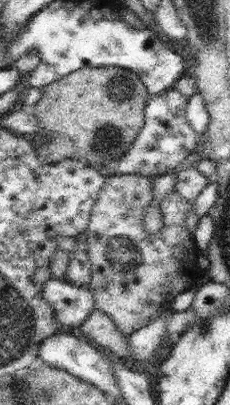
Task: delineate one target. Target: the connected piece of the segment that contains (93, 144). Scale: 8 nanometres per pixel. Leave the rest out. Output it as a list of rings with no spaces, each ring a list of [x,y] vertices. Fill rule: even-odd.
[[[86,67],[55,81],[42,89],[42,97],[34,105],[34,115],[43,131],[51,137],[41,150],[56,165],[66,158],[81,162],[104,177],[119,176],[116,167],[127,149],[134,144],[144,125],[144,107],[151,98],[145,84],[123,67]]]

